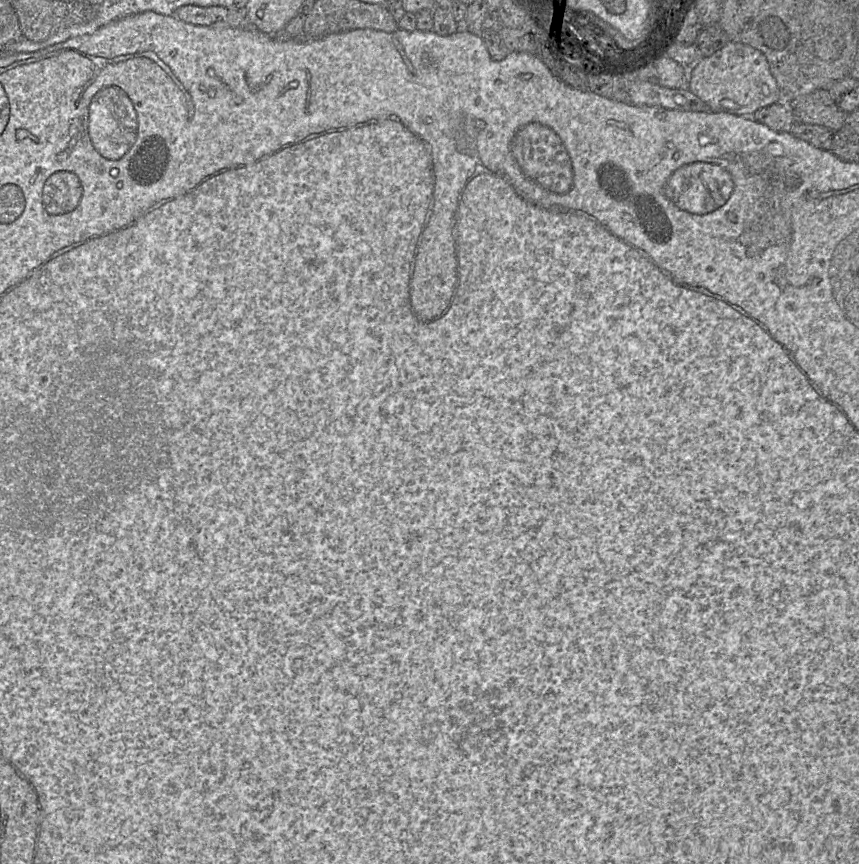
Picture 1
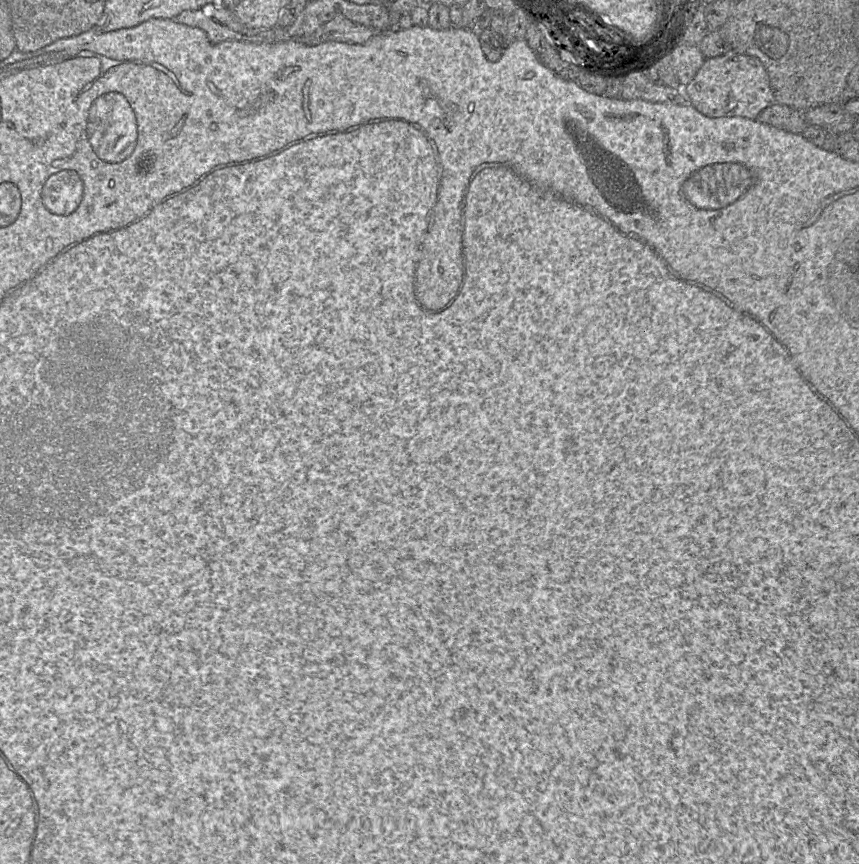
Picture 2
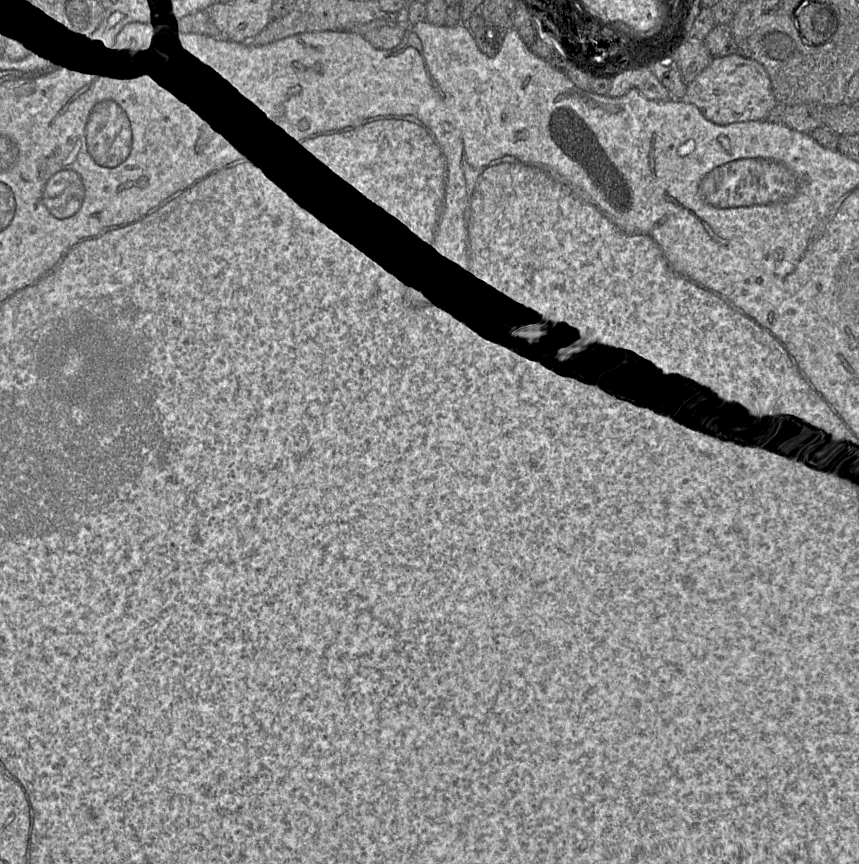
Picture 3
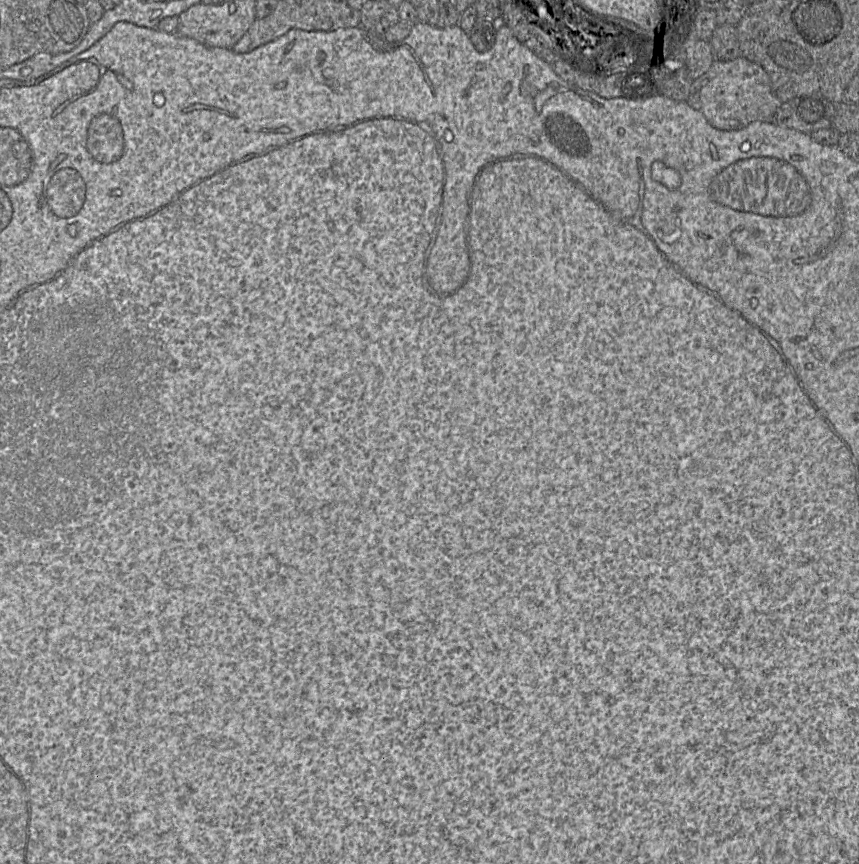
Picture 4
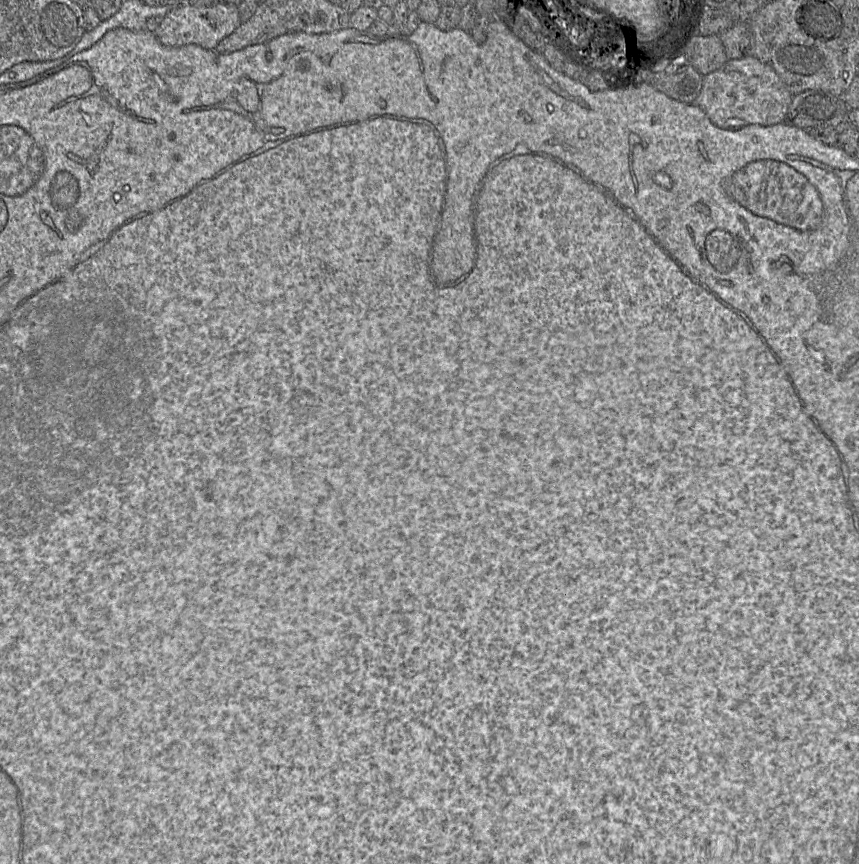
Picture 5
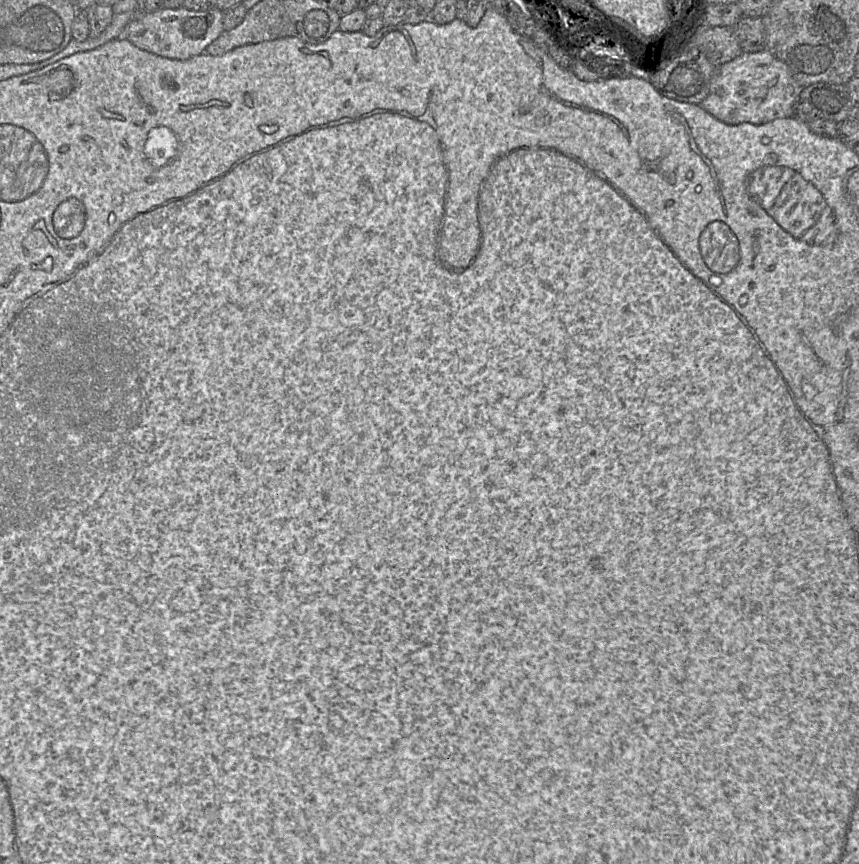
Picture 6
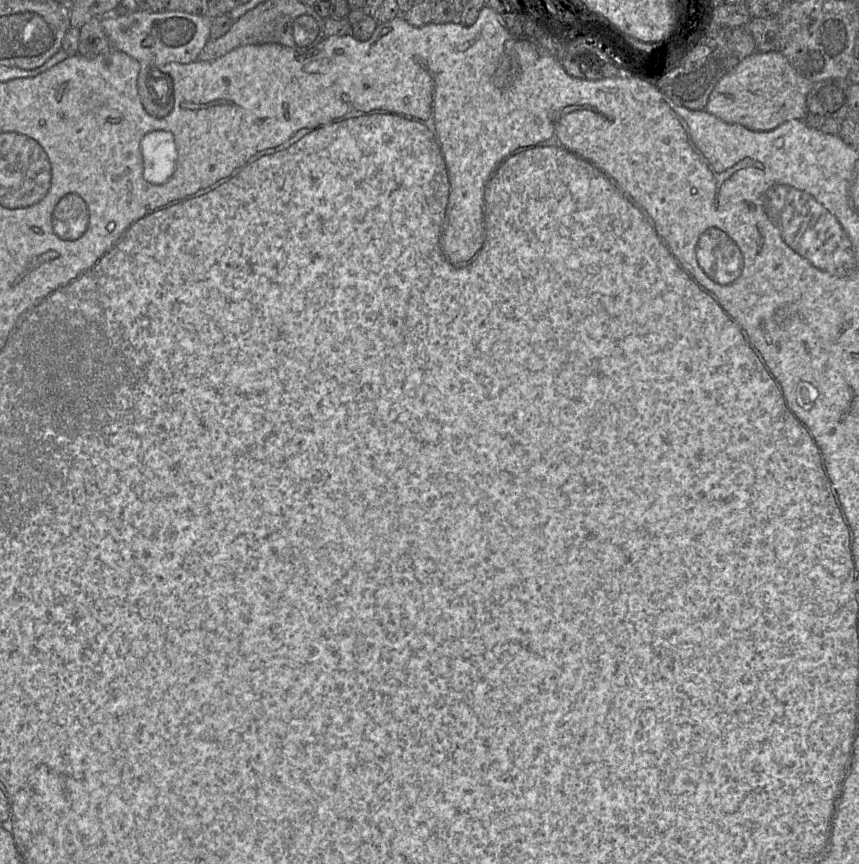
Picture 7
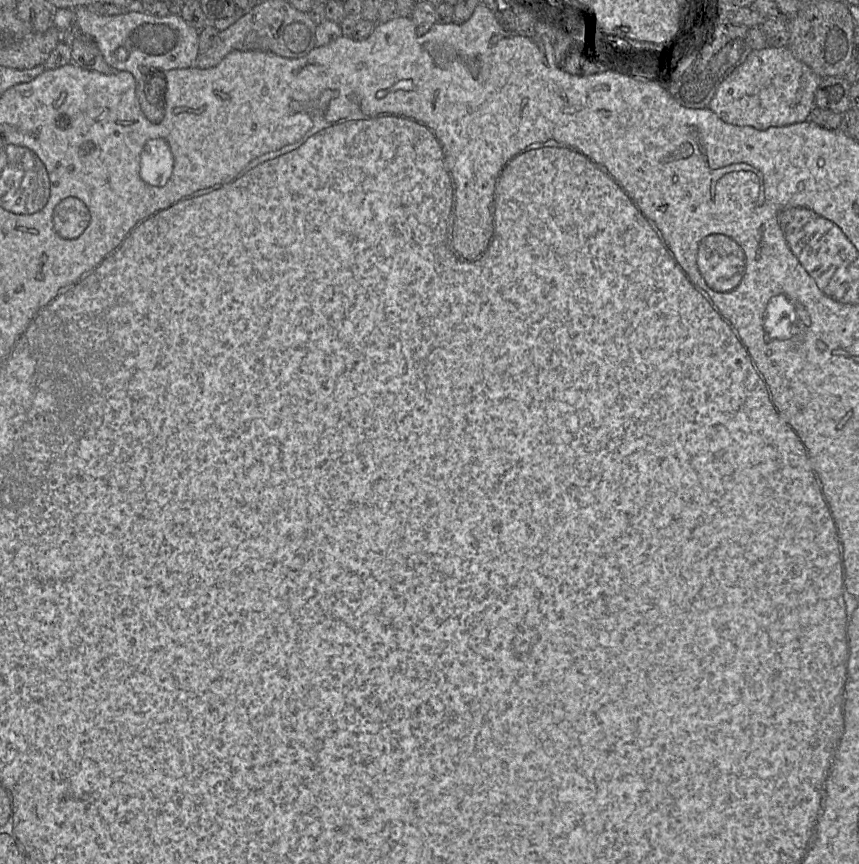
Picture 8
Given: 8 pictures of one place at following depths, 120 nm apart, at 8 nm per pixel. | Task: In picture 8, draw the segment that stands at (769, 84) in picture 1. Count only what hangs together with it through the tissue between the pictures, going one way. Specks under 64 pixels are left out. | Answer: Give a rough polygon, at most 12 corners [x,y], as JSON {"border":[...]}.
{"border":[[752,50],[707,108],[758,130],[808,120],[821,77]]}

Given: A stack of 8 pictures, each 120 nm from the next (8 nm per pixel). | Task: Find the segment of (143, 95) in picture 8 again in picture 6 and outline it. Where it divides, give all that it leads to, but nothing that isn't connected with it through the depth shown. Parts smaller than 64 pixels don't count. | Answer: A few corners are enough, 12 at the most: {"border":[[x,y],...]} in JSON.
{"border":[[161,9],[135,17],[122,37],[186,60],[223,33],[223,12]]}

